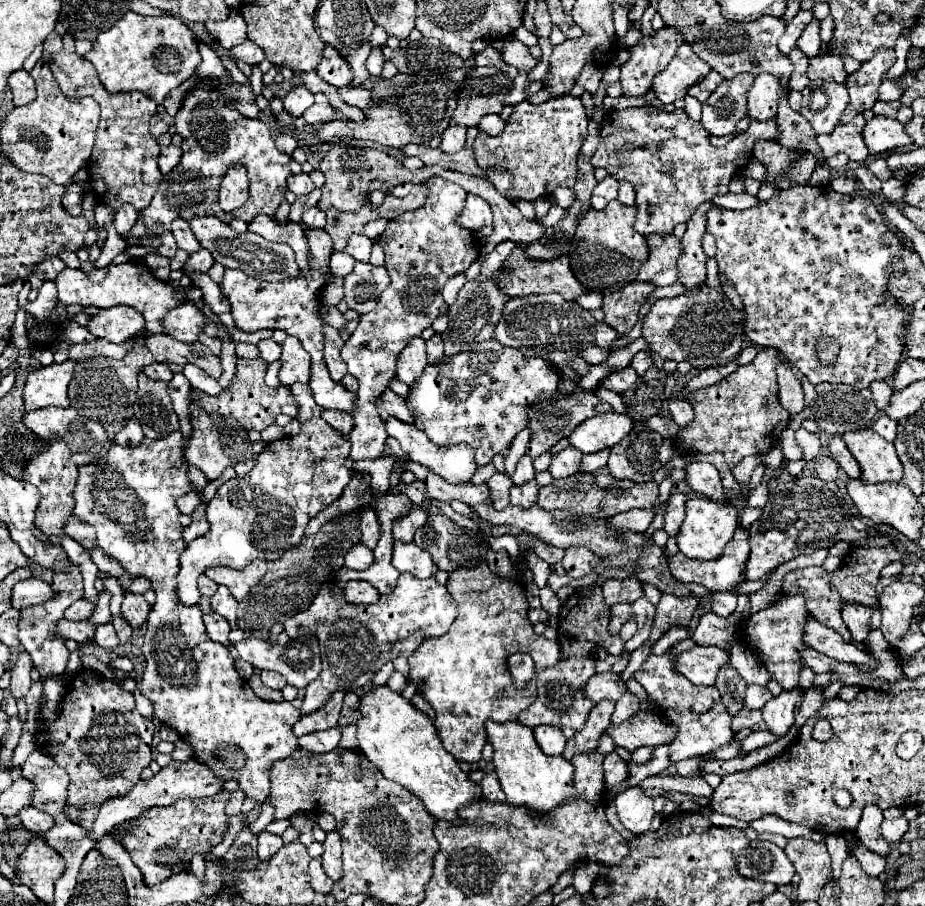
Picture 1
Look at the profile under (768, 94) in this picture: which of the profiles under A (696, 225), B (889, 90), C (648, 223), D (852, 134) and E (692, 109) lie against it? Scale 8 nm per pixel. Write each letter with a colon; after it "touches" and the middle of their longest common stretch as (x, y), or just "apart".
A: apart
B: apart
C: touches (761, 120)
D: apart
E: apart

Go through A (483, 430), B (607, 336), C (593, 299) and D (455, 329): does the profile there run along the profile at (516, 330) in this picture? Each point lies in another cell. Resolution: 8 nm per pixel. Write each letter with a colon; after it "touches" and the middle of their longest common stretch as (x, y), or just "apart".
A: touches (523, 353)
B: touches (594, 333)
C: touches (580, 306)
D: touches (500, 318)

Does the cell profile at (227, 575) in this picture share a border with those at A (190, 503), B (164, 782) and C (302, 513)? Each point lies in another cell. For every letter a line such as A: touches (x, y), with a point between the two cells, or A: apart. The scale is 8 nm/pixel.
A: apart
B: apart
C: touches (233, 567)

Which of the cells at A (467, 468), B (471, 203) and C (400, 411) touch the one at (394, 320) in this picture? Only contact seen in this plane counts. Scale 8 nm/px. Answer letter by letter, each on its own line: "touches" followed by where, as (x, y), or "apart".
A: touches (385, 428)
B: touches (459, 213)
C: touches (376, 405)

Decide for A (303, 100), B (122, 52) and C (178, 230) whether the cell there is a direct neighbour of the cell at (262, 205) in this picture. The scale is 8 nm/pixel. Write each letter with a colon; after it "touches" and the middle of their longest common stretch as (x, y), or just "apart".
A: apart
B: touches (200, 57)
C: touches (175, 219)

